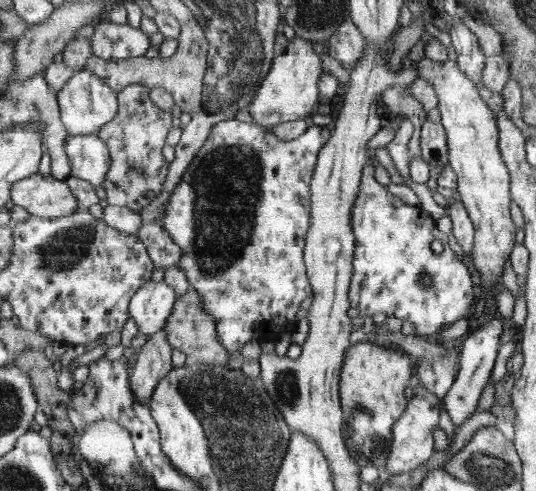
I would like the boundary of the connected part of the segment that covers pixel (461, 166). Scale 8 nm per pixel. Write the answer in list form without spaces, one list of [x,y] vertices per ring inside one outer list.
[[[423,57],[417,67],[418,77],[432,84],[438,97],[437,110],[441,115],[440,123],[445,126],[448,137],[449,161],[451,168],[458,175],[458,190],[462,202],[468,210],[469,217],[475,225],[475,244],[471,258],[475,269],[481,276],[481,287],[487,295],[487,291],[496,292],[500,287],[503,277],[505,261],[513,257],[513,249],[517,247],[517,227],[512,217],[512,178],[508,171],[508,165],[500,150],[500,128],[496,113],[480,94],[479,85],[469,79],[468,74],[463,73],[457,66],[457,62],[445,60],[444,62],[433,61]]]

